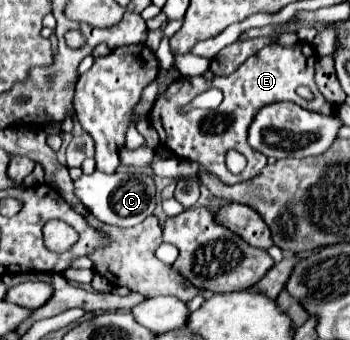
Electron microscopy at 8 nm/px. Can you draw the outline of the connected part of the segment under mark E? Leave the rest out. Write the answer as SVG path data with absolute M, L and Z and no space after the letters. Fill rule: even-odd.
M295 42L291 46L281 46L281 44L271 44L259 50L255 56L251 56L247 62L243 62L231 76L223 78L213 78L207 82L205 78L179 78L173 82L163 96L153 104L151 108L151 124L157 130L161 144L175 152L181 158L193 160L199 164L199 172L211 172L211 176L219 178L223 184L237 184L243 180L249 180L251 176L257 176L261 168L267 164L267 158L259 152L255 152L247 144L247 128L259 108L281 102L281 100L291 100L307 110L321 112L321 114L331 114L333 104L329 104L323 94L317 90L315 84L315 62L317 62L317 52L311 48L309 42ZM297 86L309 86L311 92L315 94L313 102L303 100L297 96ZM207 88L225 88L225 98L215 110L201 110L193 108L189 112L179 112L179 104L189 104L197 94L205 92ZM227 150L237 150L247 158L247 168L241 174L231 174L225 166L225 152Z

